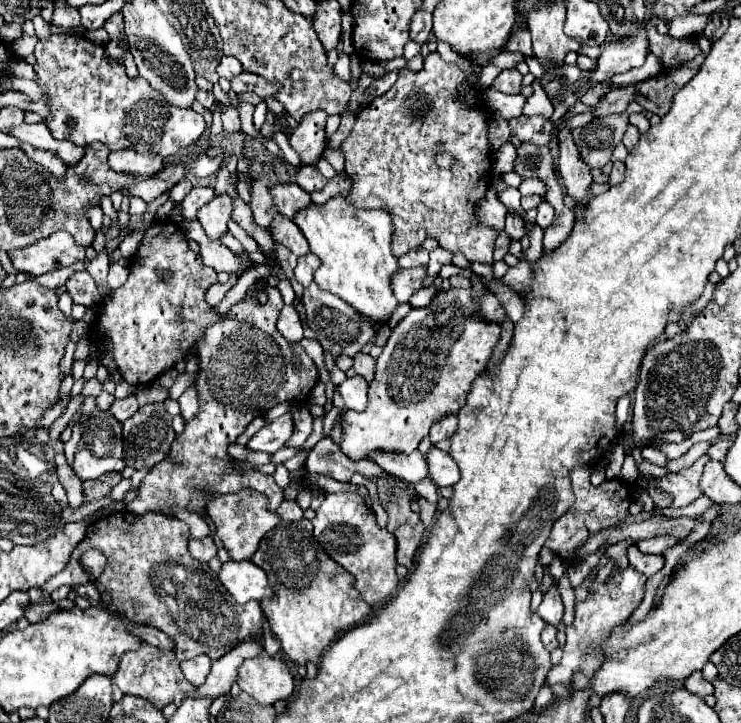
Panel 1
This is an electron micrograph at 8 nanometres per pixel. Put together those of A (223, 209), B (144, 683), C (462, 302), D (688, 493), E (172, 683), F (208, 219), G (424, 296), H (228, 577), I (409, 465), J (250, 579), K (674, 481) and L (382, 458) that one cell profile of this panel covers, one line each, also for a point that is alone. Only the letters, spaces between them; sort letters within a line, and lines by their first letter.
A F
B E
C
D K
G
H J
I L

